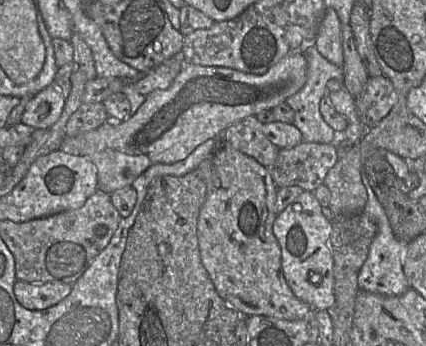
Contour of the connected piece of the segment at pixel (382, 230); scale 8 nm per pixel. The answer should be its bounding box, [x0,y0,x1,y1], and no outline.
[357,171,410,296]

